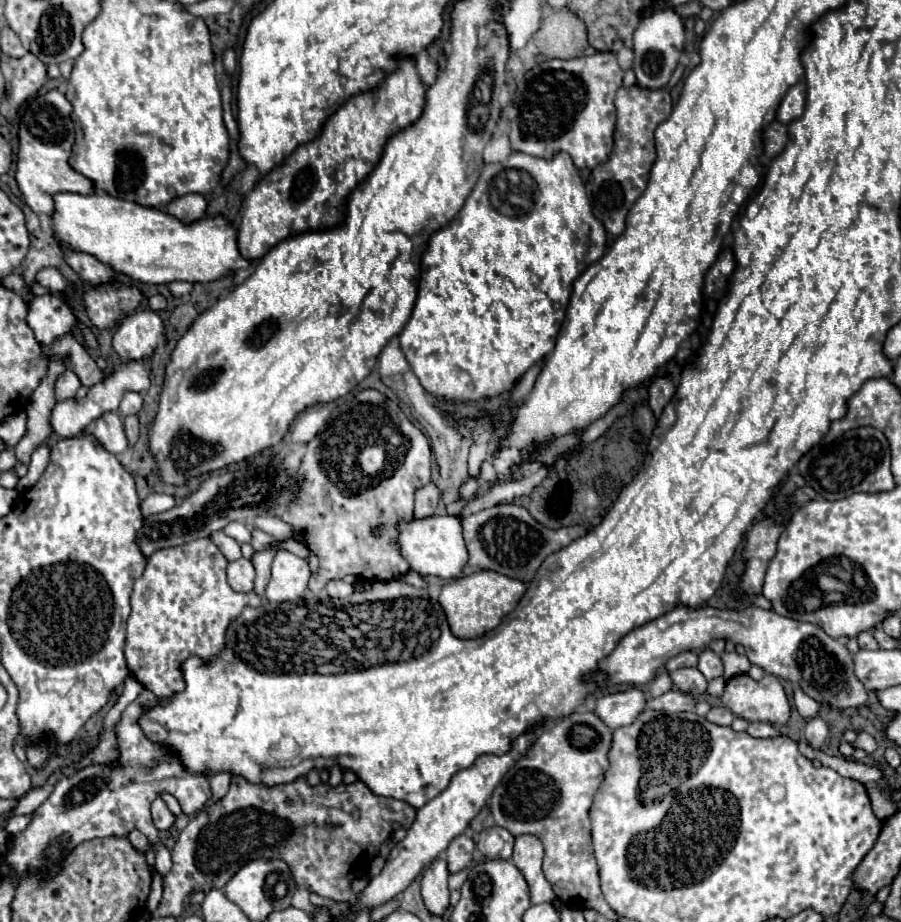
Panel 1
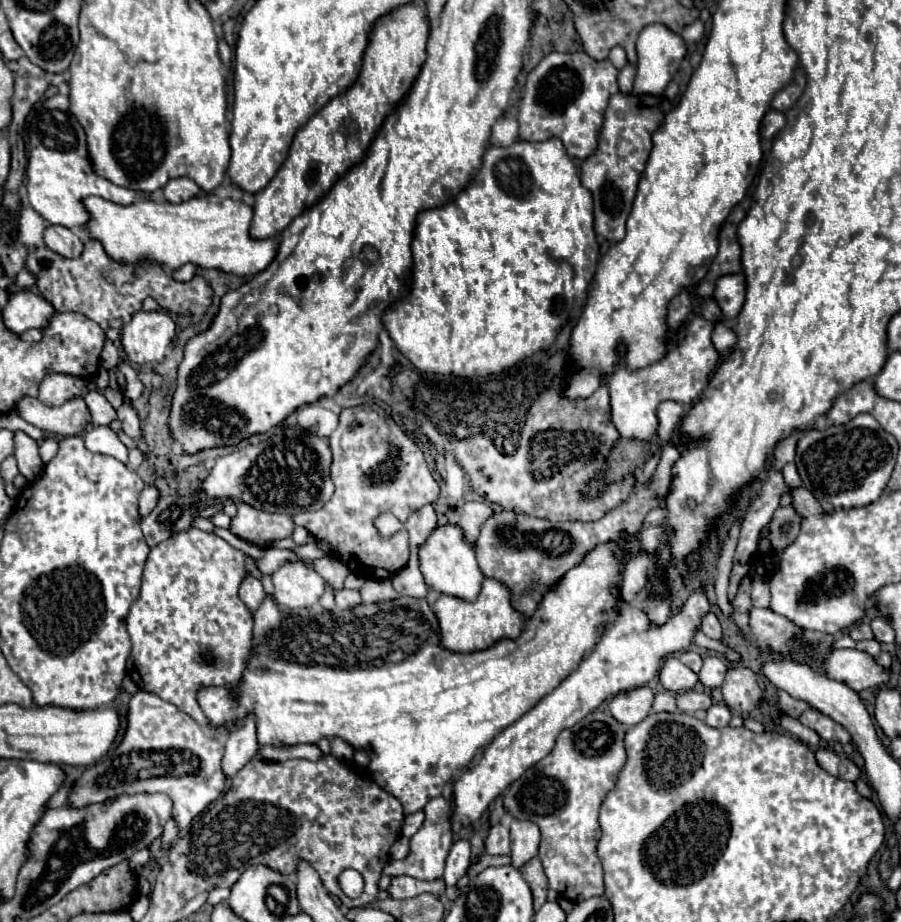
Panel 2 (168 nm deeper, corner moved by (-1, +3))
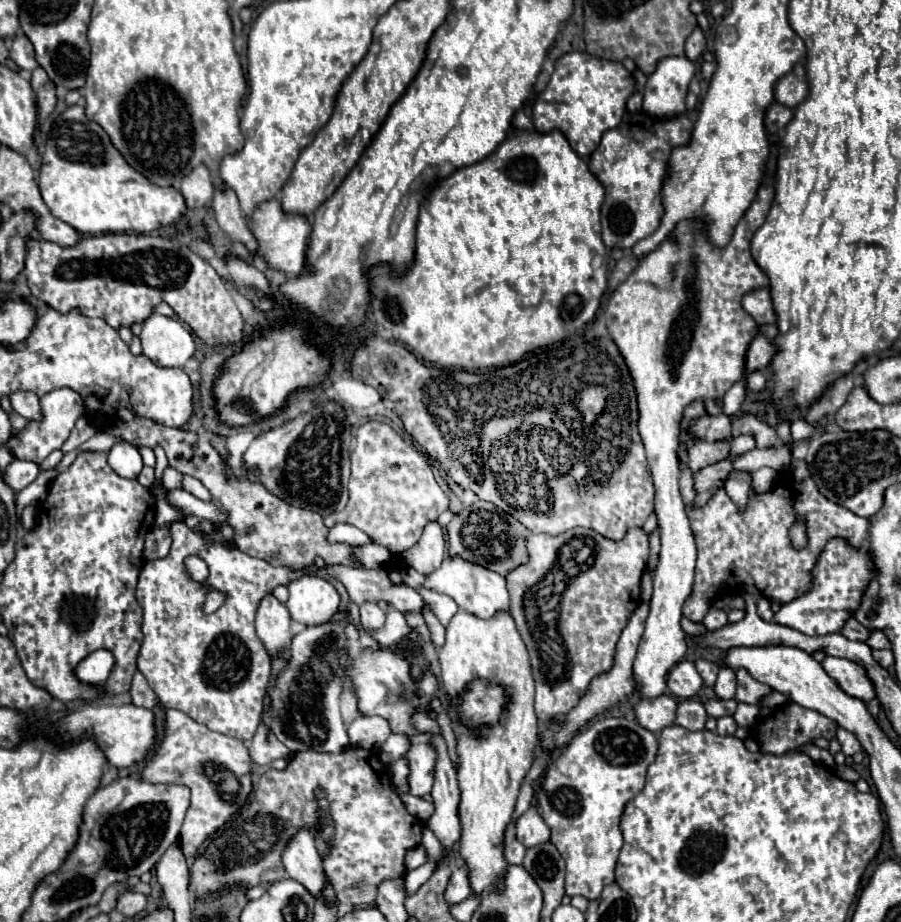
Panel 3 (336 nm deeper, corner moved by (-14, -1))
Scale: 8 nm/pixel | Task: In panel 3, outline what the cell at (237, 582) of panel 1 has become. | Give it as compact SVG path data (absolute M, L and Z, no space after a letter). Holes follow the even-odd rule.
M266 594L260 600L258 612L256 612L256 632L270 656L274 656L280 648L290 646L290 640L292 640L290 622L292 618L288 608L272 594Z

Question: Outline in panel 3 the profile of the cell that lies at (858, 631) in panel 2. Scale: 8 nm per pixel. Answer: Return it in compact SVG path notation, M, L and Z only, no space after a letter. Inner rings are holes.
M850 618L844 628L842 628L842 634L850 640L860 640L860 642L866 642L870 638L870 630L866 626L862 626L856 618Z

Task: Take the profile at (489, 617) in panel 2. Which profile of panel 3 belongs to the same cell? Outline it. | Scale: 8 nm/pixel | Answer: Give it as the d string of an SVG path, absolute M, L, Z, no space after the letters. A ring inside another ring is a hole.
M458 610L450 624L446 626L446 642L438 650L438 660L442 666L442 684L450 696L458 696L466 682L474 678L486 678L506 686L512 696L506 714L492 728L482 730L478 738L472 730L454 722L454 732L458 738L458 784L460 784L460 854L470 868L472 892L482 894L484 890L500 884L506 872L502 838L504 830L512 818L514 804L518 798L520 784L530 770L534 760L534 746L538 736L538 718L534 712L534 678L532 664L526 644L514 624L510 612L500 610L492 618L478 618L470 612Z

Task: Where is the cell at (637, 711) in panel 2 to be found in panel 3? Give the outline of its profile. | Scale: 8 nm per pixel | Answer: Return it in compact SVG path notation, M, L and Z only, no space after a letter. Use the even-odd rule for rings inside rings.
M662 694L656 698L642 698L634 706L634 716L636 720L650 732L658 732L670 724L674 724L674 714L676 714L676 698L672 700L670 694Z

